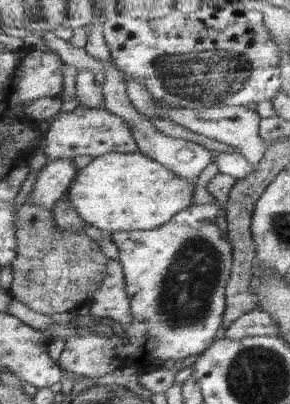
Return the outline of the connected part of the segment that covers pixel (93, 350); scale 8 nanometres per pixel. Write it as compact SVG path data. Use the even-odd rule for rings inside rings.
M215 200L215 203L192 205L171 219L171 224L159 228L115 232L113 241L120 250L127 294L133 310L133 323L123 326L118 333L111 333L111 338L93 334L83 328L71 334L58 360L61 368L77 375L99 377L111 374L117 368L136 366L142 375L148 366L157 371L163 369L163 362L179 362L191 355L200 356L204 353L213 344L222 327L227 306L226 288L234 272L233 245L229 234L225 236L217 226L221 210L223 206Z

